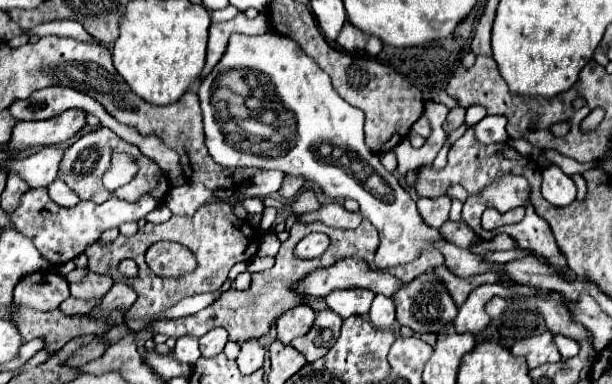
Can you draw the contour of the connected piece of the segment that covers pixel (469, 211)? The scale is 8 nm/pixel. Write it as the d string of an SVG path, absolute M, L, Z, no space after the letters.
M469 196L467 198L467 202L465 202L465 206L463 206L463 220L465 220L465 224L481 238L481 240L491 240L497 232L485 232L483 228L481 228L481 214L483 214L483 206L481 204L477 204L477 198L475 196Z

